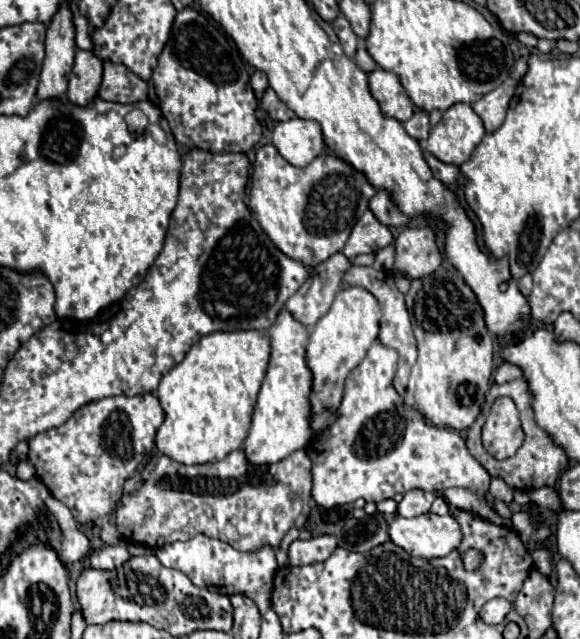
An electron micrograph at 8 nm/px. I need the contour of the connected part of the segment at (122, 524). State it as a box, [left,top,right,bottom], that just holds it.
[115,449,311,551]

